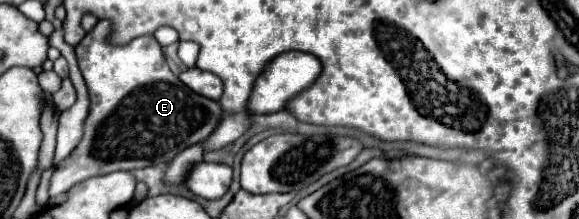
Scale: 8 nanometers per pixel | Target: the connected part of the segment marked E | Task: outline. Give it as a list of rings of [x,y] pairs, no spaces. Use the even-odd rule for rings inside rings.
[[[98,21],[96,27],[88,31],[86,37],[76,45],[78,67],[88,87],[90,113],[84,121],[84,135],[80,143],[72,149],[72,153],[64,161],[58,163],[58,167],[50,177],[50,189],[48,189],[50,197],[66,193],[72,185],[88,177],[170,163],[178,155],[178,151],[208,139],[214,133],[214,129],[222,123],[220,119],[224,119],[224,109],[220,109],[218,101],[202,97],[188,87],[184,91],[184,83],[176,75],[172,75],[172,71],[164,61],[160,43],[152,35],[136,37],[124,47],[114,47],[106,41],[108,33],[110,33],[110,23]]]

